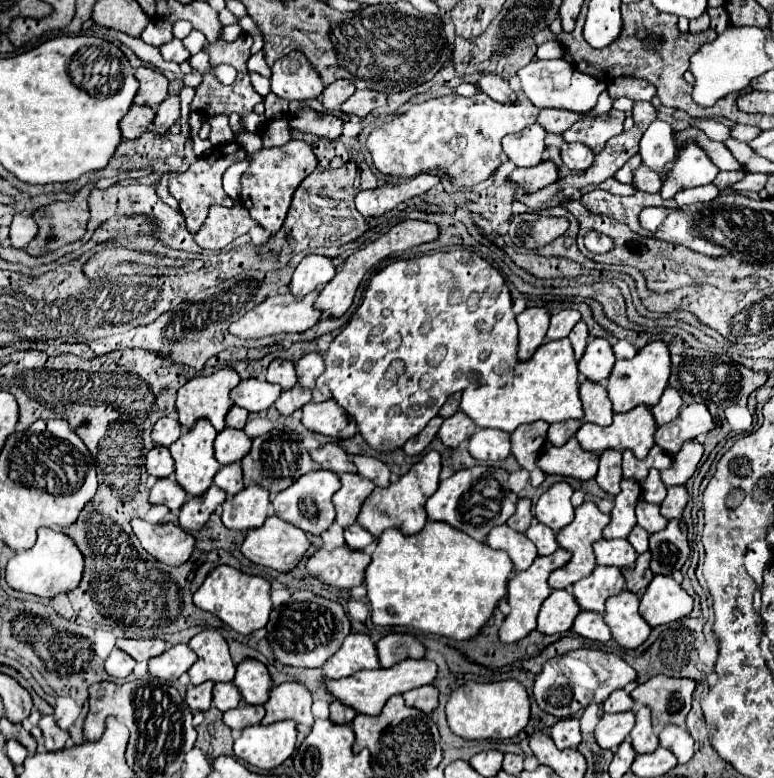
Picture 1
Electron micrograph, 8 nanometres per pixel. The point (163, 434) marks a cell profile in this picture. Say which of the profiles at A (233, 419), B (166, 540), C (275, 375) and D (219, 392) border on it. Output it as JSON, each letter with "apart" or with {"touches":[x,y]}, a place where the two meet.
{"A":"apart","B":"apart","C":"apart","D":{"touches":[178,421]}}

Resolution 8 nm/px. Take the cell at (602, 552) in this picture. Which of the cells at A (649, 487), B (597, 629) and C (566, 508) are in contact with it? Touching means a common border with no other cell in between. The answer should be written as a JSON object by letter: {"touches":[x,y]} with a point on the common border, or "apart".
{"A":"apart","B":"apart","C":"apart"}

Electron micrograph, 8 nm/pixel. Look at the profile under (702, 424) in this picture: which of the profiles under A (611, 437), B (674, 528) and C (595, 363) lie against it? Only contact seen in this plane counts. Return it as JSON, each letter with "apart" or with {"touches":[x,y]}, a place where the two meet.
{"A":{"touches":[654,435]},"B":"apart","C":"apart"}

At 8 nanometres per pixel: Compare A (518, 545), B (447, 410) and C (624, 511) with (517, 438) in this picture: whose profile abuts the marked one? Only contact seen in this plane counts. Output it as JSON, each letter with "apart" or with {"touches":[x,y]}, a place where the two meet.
{"A":"apart","B":"apart","C":"apart"}

